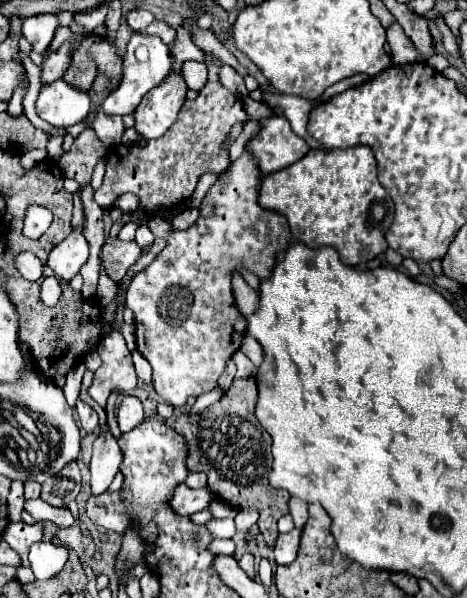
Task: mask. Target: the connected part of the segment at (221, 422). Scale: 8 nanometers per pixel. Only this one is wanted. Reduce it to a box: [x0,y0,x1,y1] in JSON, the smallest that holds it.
[175,378,289,546]

